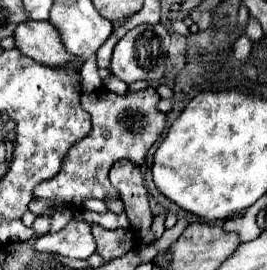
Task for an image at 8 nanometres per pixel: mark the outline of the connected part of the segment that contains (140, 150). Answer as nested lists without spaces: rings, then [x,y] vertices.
[[[104,88],[94,90],[92,94],[82,94],[80,104],[92,116],[92,132],[88,138],[76,142],[68,156],[64,158],[64,166],[54,178],[42,180],[34,188],[34,198],[58,200],[62,206],[80,212],[84,202],[90,198],[98,200],[120,200],[120,194],[108,180],[108,170],[114,162],[126,158],[138,166],[144,164],[146,152],[158,140],[158,136],[166,128],[166,114],[162,114],[156,106],[160,102],[160,94],[154,88],[142,92],[126,92],[124,96],[112,94]]]

